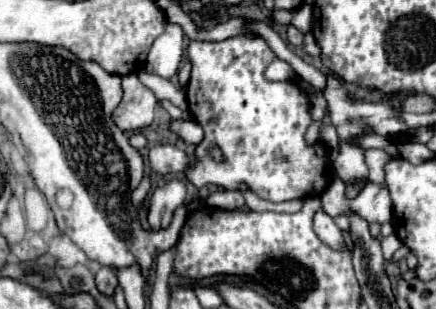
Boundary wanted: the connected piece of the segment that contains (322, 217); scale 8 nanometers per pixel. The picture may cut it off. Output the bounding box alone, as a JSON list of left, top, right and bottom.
[312,209,344,247]

